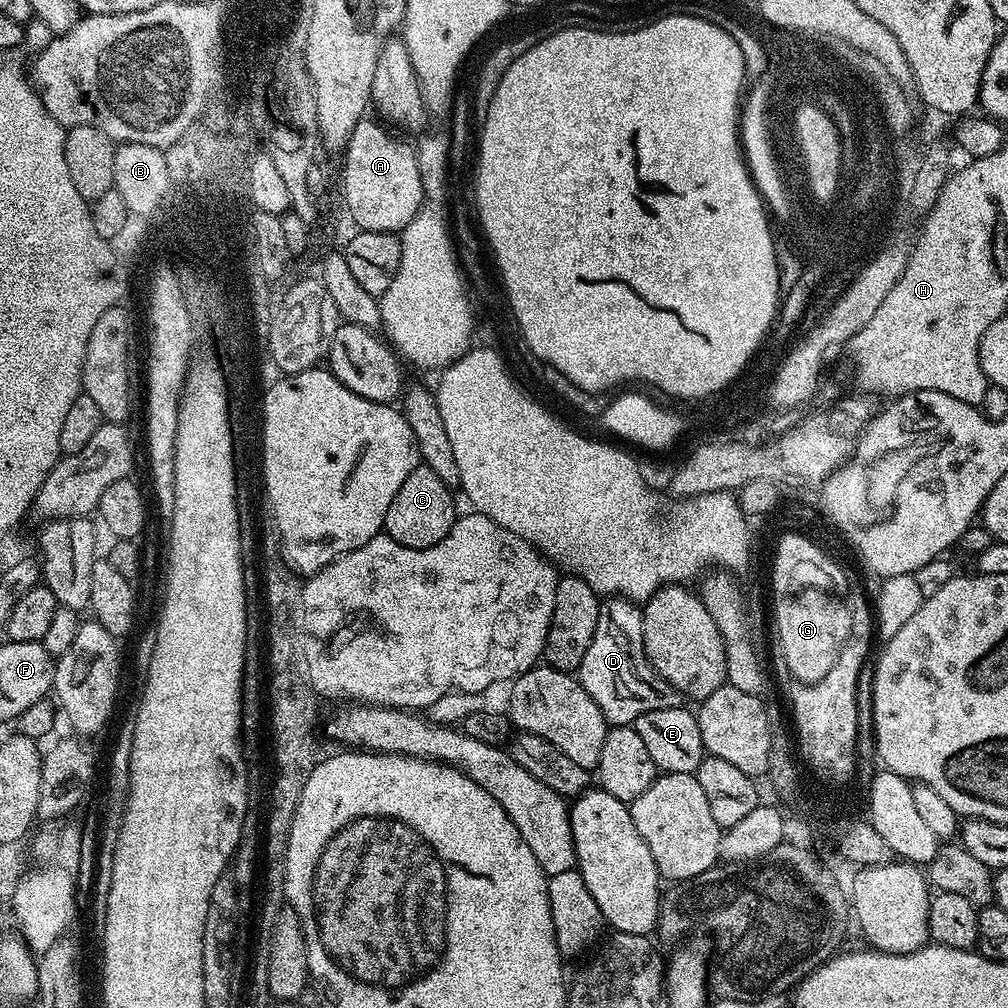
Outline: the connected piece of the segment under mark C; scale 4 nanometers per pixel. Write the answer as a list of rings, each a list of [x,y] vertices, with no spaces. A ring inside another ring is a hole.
[[[421,462],[417,468],[410,470],[410,474],[406,474],[406,482],[402,482],[398,494],[394,494],[394,502],[390,502],[390,510],[386,510],[383,535],[394,538],[394,542],[407,548],[429,548],[442,542],[442,538],[450,534],[458,515],[452,492],[450,485],[442,482],[434,470]]]

